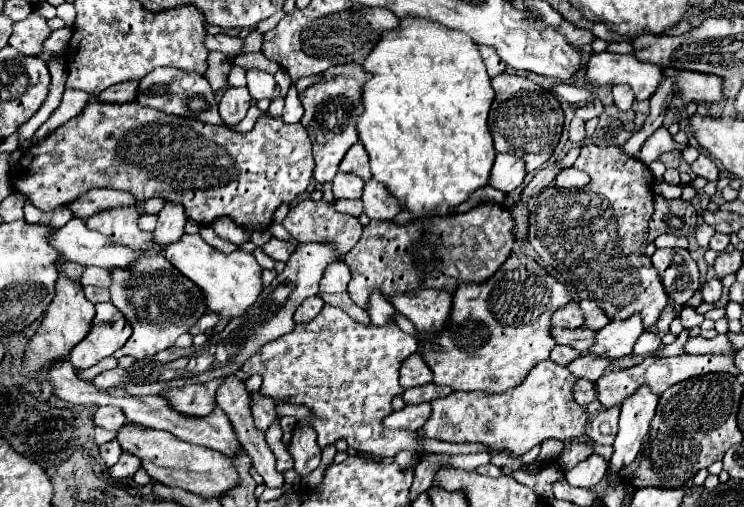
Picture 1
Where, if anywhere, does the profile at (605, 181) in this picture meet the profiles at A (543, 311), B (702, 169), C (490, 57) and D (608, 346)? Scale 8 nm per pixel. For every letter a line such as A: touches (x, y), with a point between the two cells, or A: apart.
A: touches (551, 274)
B: apart
C: apart
D: touches (629, 317)

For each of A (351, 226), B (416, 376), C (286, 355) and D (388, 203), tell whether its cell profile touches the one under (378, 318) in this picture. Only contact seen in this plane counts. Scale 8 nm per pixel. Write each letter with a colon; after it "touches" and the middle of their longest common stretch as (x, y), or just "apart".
A: apart
B: apart
C: touches (381, 325)
D: apart

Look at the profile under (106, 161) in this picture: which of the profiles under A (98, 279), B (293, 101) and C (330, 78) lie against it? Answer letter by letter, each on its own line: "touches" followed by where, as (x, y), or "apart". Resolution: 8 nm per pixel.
A: apart
B: touches (289, 123)
C: touches (311, 145)

